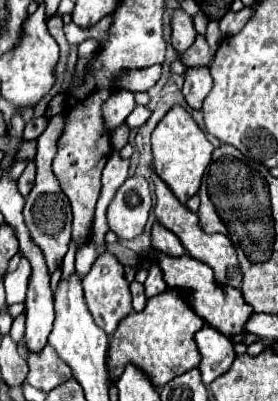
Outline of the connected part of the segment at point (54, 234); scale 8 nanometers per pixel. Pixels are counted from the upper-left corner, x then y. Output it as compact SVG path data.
M64 113L54 115L46 127L46 131L38 137L38 153L36 153L36 183L30 191L30 195L26 197L26 205L24 205L24 221L26 227L32 235L32 243L36 243L36 247L40 247L40 251L44 251L44 259L48 263L48 273L54 273L60 265L60 261L64 259L66 251L68 251L68 243L70 243L70 231L72 231L72 211L70 211L70 201L68 197L62 193L54 173L52 173L52 159L56 155L56 139L60 139L60 127L64 127Z

